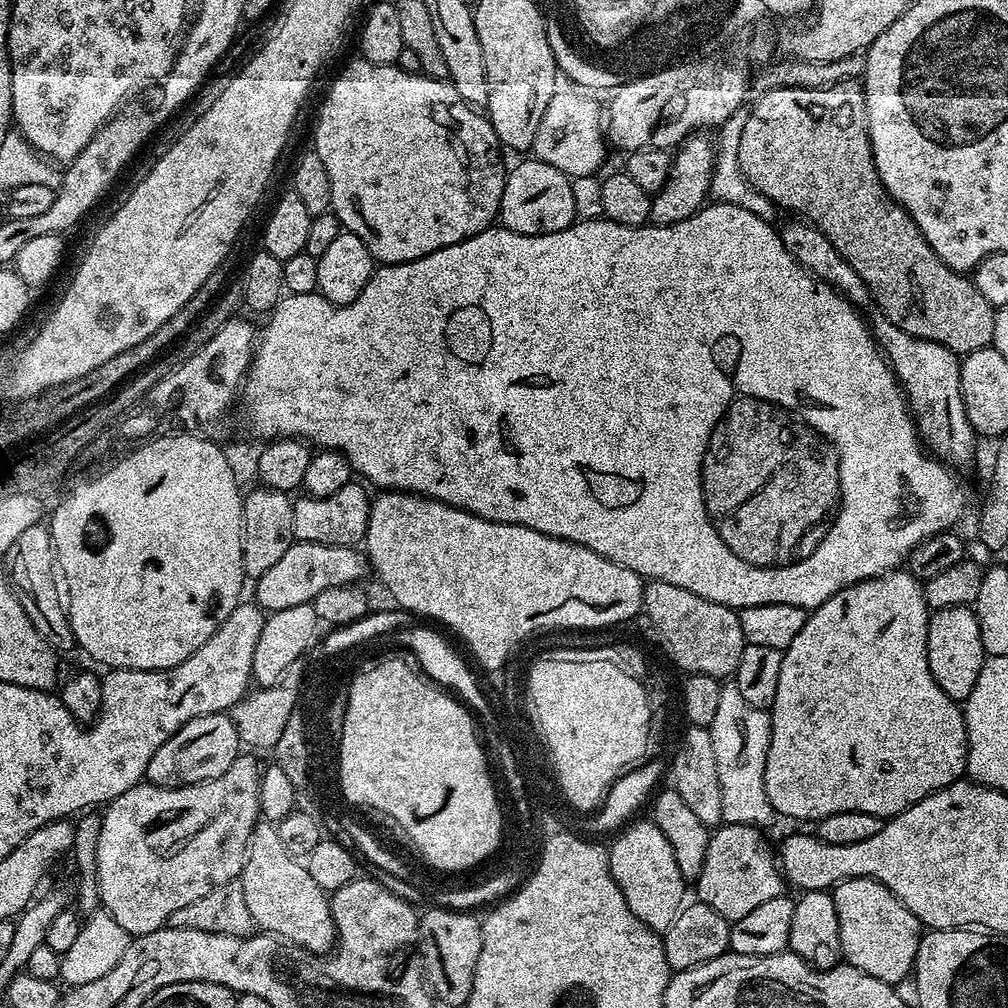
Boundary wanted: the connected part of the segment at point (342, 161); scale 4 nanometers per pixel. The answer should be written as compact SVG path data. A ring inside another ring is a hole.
M359 62L352 64L332 84L324 105L320 108L320 117L316 120L316 144L314 150L318 158L322 158L322 166L326 166L326 174L330 178L332 191L331 211L336 213L341 225L353 232L371 250L373 261L385 264L401 264L422 258L434 250L442 250L451 244L462 242L483 228L493 227L500 210L500 199L504 189L506 167L500 161L502 145L494 134L492 124L487 115L480 116L473 105L467 104L456 92L456 88L448 80L433 80L432 77L417 74L415 71L403 72L396 64L369 64Z

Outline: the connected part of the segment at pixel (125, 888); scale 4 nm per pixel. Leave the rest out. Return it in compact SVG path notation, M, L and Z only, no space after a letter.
M241 754L221 776L213 780L203 780L200 784L182 784L179 788L160 788L157 784L141 782L135 784L130 790L118 794L103 809L100 816L100 833L96 835L96 881L100 891L100 904L103 911L110 913L114 922L118 922L118 926L122 926L122 930L128 932L129 937L145 936L154 930L165 927L171 921L172 915L178 910L182 910L182 906L190 906L190 902L202 898L216 885L225 883L226 876L223 876L224 844L220 840L224 840L228 836L228 816L240 820L243 818L244 812L250 811L251 808L253 811L254 806L259 805L260 773L261 771L258 767L256 768L255 762L247 754Z

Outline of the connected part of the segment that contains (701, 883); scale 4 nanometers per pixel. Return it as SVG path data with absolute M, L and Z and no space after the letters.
M740 822L744 824L721 823L709 835L706 854L701 862L696 880L696 892L699 903L710 906L725 921L731 922L742 918L750 912L762 906L762 902L770 902L770 898L778 898L785 895L786 881L778 867L777 857L768 849L768 844L764 841L764 836L756 828L751 828L751 823Z

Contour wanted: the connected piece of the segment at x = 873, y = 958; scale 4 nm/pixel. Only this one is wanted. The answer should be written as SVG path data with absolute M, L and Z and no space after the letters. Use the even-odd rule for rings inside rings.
M850 878L842 880L830 895L836 907L836 930L838 933L838 948L844 951L843 959L852 967L878 978L893 986L900 986L904 979L909 979L916 962L916 951L920 945L922 925L910 910L886 886L870 878Z

